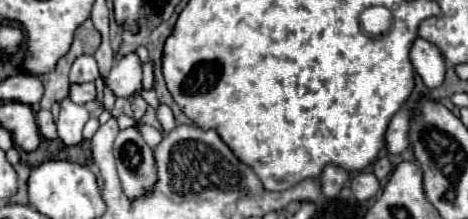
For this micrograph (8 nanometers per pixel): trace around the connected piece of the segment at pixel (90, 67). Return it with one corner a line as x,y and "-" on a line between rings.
82,55
74,61
72,71
70,71
70,81
72,83
88,83
98,79
98,67
96,59
92,55

